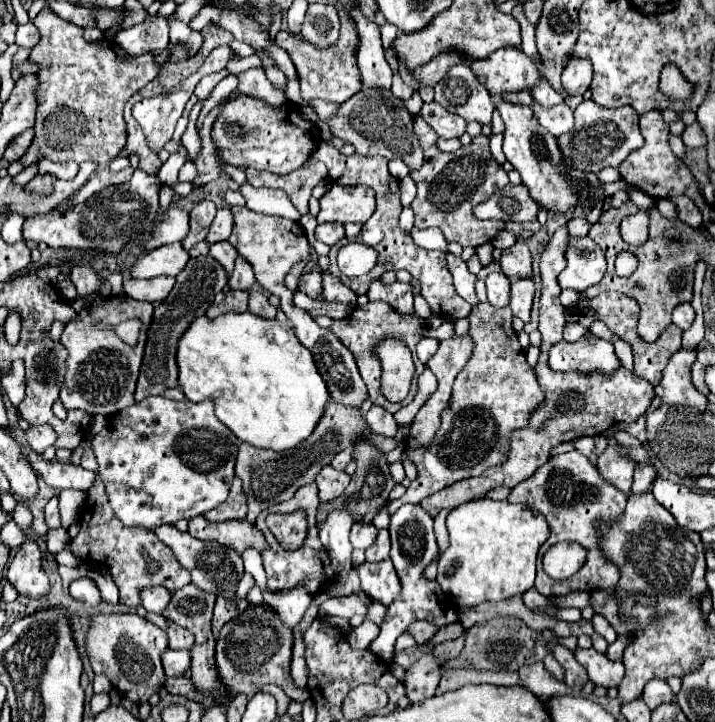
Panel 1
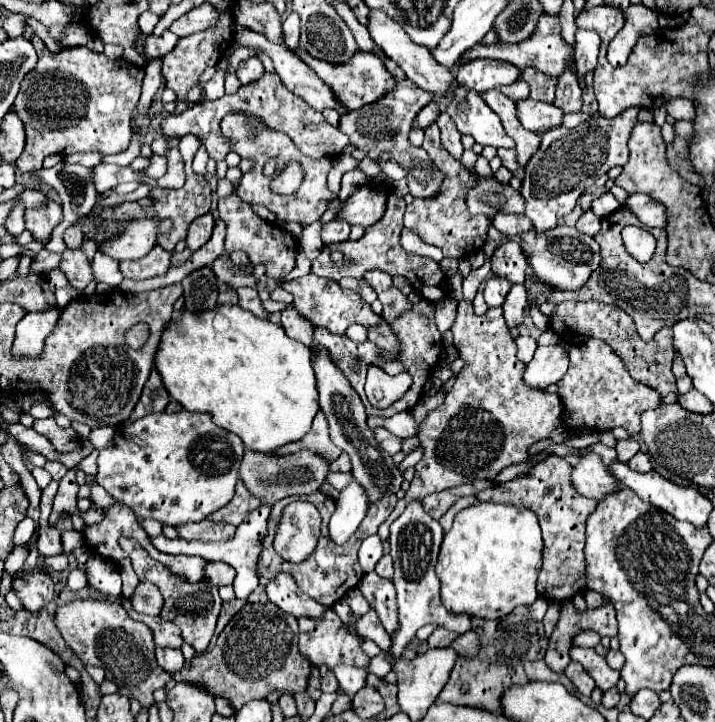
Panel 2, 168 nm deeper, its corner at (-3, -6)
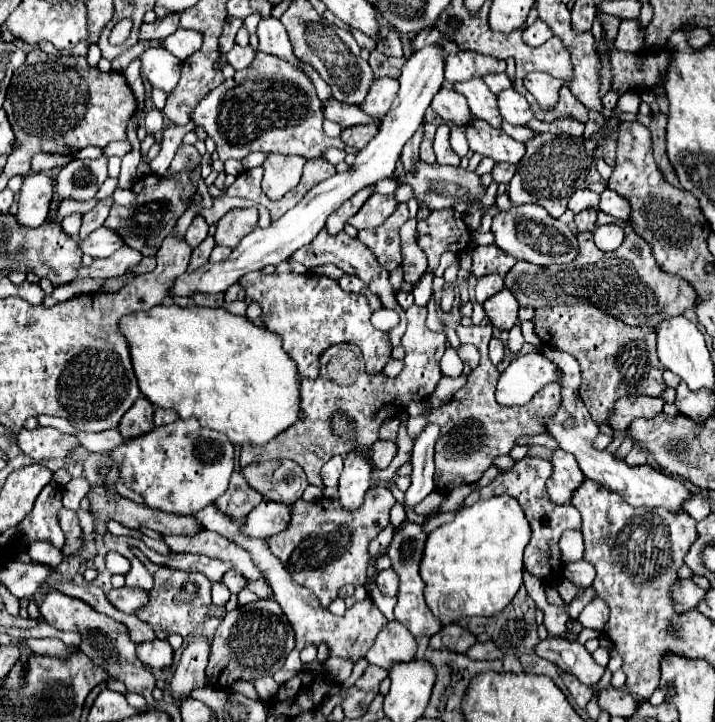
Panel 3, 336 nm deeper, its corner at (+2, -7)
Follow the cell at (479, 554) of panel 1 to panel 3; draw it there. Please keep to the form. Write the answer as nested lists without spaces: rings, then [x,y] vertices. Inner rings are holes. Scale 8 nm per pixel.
[[[510,495],[476,501],[474,505],[458,511],[454,521],[444,523],[436,531],[432,531],[426,541],[420,573],[426,583],[426,591],[424,591],[426,603],[434,613],[434,617],[442,625],[450,625],[450,623],[458,623],[464,617],[474,617],[474,615],[490,617],[500,613],[510,603],[510,599],[514,599],[514,595],[524,583],[522,555],[528,541],[530,541],[530,523],[526,515],[522,515],[520,503]]]

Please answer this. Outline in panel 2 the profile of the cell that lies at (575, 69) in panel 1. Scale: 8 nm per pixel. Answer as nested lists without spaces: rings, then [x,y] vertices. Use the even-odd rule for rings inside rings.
[[[577,28],[575,32],[575,60],[577,60],[577,76],[581,78],[581,86],[585,84],[583,78],[589,70],[595,70],[599,54],[599,34],[595,30]]]

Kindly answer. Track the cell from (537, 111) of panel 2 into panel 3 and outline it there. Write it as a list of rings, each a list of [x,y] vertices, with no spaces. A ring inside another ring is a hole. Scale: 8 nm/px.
[[[506,89],[498,93],[498,109],[504,121],[510,125],[526,125],[534,119],[534,111],[530,111],[530,103],[514,89]]]

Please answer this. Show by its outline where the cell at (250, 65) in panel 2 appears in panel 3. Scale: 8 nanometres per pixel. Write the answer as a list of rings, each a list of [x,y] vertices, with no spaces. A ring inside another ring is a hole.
[[[234,45],[234,47],[228,51],[228,63],[230,63],[236,71],[250,67],[252,59],[254,59],[252,47],[238,47],[238,45]]]

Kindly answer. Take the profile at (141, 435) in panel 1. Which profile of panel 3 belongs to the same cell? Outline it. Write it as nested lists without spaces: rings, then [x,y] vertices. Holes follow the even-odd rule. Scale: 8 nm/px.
[[[178,419],[146,435],[124,439],[110,451],[106,467],[118,467],[120,481],[142,495],[144,505],[164,513],[194,515],[226,493],[234,469],[234,445],[226,435],[206,429],[198,419]]]

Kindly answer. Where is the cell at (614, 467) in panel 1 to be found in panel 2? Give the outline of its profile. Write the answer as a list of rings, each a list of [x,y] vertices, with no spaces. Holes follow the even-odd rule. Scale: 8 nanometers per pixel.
[[[583,454],[579,458],[579,464],[573,466],[571,472],[571,484],[581,496],[593,500],[603,498],[603,494],[615,492],[619,486],[619,482],[611,478],[609,470],[597,454]]]

